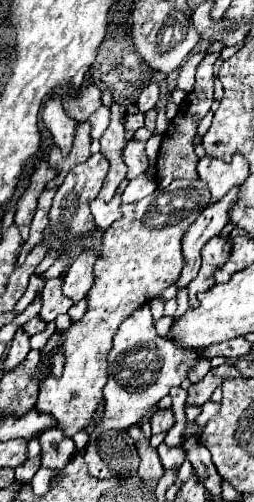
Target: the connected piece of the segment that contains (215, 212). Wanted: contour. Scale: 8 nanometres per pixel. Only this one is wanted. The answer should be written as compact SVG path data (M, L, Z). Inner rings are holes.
M231 189L223 199L209 205L195 223L187 229L183 235L183 255L185 255L185 267L181 271L181 277L177 281L177 287L187 287L189 281L197 275L201 265L201 249L203 245L221 233L221 229L227 225L227 211L231 209L231 203L235 201L237 189Z

